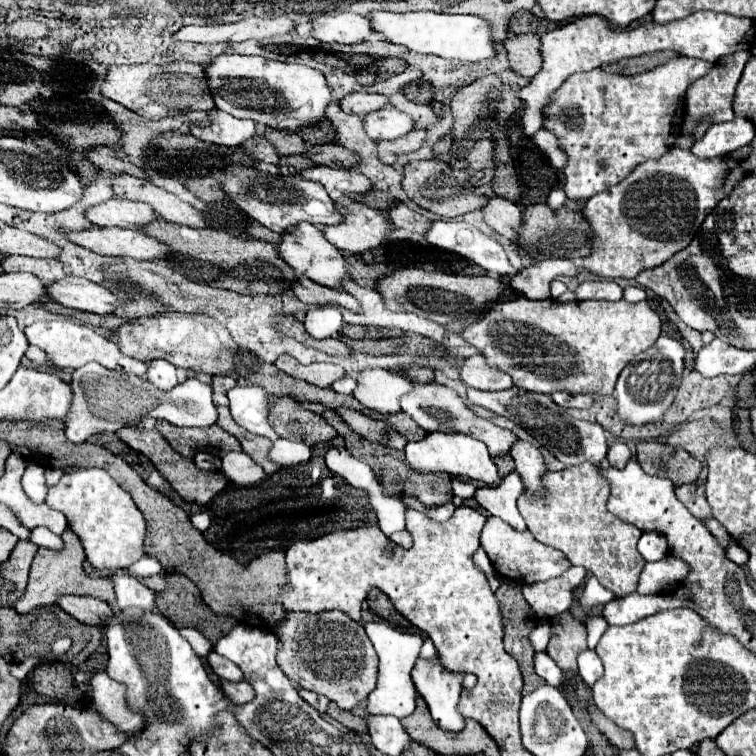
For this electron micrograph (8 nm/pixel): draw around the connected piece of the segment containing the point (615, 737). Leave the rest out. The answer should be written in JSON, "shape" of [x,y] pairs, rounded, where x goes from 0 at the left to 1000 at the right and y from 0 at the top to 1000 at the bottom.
{"shape":[[[780,937],[780,947],[783,947],[783,955],[791,960],[791,966],[794,966],[812,987],[817,987],[817,989],[841,989],[841,987],[839,987],[839,974],[836,974],[831,966],[815,960],[810,952],[804,952],[796,942],[791,942],[791,939],[786,939],[786,937]]]}

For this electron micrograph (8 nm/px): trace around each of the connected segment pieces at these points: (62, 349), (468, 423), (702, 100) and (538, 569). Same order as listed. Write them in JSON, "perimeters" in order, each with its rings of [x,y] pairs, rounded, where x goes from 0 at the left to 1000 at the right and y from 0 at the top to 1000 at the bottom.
{"perimeters":[[[[93,423],[48,426],[48,429],[34,431],[32,442],[34,442],[37,452],[50,458],[53,463],[58,463],[69,474],[71,484],[77,484],[77,487],[106,487],[106,484],[111,484],[116,479],[130,479],[130,481],[135,481],[138,487],[146,487],[146,489],[159,489],[159,492],[167,492],[167,495],[180,495],[185,500],[193,497],[193,481],[190,479],[177,476],[172,471],[164,471],[159,466],[159,460],[153,455],[148,455],[148,450],[127,442],[122,434],[116,434],[111,429],[93,426]]],[[[545,505],[545,519],[534,521],[529,526],[529,540],[553,563],[558,563],[563,571],[577,571],[577,569],[582,569],[582,571],[614,571],[614,574],[622,574],[622,577],[627,577],[632,582],[640,582],[640,587],[646,590],[651,603],[672,601],[672,593],[683,585],[683,574],[656,563],[648,556],[640,556],[640,553],[630,550],[598,513],[585,511],[579,505],[566,505],[566,508]]],[[[979,66],[974,71],[967,71],[952,77],[944,90],[929,101],[926,106],[921,106],[910,122],[907,122],[907,161],[902,167],[902,175],[915,180],[915,169],[921,167],[921,161],[929,156],[929,153],[942,153],[944,161],[963,161],[971,156],[971,146],[968,146],[968,130],[971,130],[971,122],[974,122],[974,111],[976,111],[979,102],[981,101],[981,93],[984,93],[984,85],[989,82],[992,77],[992,69],[987,66]]],[[[653,683],[646,685],[646,690],[643,690],[640,701],[638,701],[635,717],[638,717],[638,725],[643,728],[651,749],[656,751],[656,757],[669,762],[669,765],[677,765],[685,772],[704,772],[704,770],[728,767],[728,765],[735,765],[741,759],[746,759],[757,749],[751,743],[751,738],[746,735],[746,730],[741,730],[741,728],[735,728],[730,722],[714,720],[704,709],[701,701],[683,704],[675,693],[669,693],[667,688],[653,685]]]]}

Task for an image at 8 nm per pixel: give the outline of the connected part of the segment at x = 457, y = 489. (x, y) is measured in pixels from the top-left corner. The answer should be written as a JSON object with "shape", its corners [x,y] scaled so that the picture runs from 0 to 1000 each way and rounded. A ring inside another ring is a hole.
{"shape":[[[598,632],[598,648],[603,656],[608,659],[624,659],[627,651],[630,651],[630,643],[622,640],[622,638],[611,638],[606,632]]]}

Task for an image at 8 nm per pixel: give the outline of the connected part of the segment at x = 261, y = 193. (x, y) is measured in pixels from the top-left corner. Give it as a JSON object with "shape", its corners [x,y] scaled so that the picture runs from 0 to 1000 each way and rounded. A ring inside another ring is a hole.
{"shape":[[[302,217],[294,230],[296,235],[291,238],[291,249],[299,254],[299,259],[333,291],[344,294],[347,299],[362,307],[376,307],[399,291],[421,299],[439,299],[452,294],[450,280],[444,280],[442,267],[437,265],[426,243],[402,238],[399,233],[360,233],[333,220],[317,217]]]}

